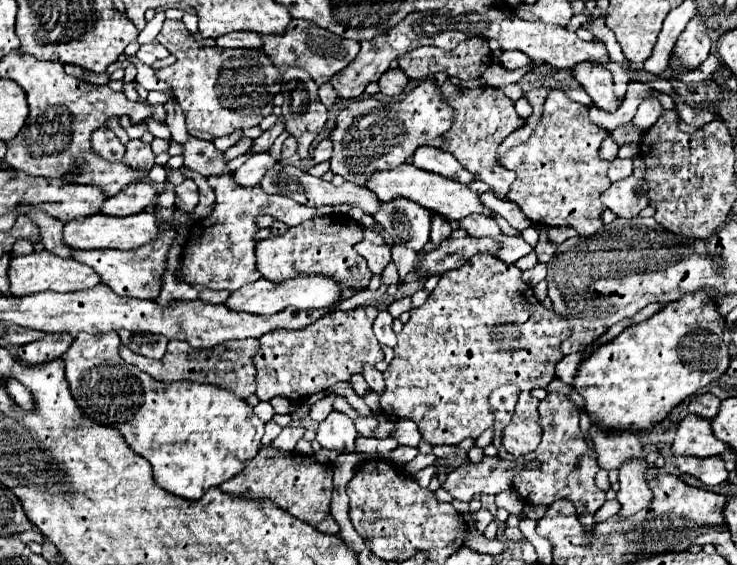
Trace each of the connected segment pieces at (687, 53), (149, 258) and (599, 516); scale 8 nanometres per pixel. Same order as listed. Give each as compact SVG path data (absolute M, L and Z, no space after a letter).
M702 15L690 19L690 23L682 31L674 47L674 53L686 71L698 69L702 61L706 61L706 57L710 55L710 39L706 35L706 25Z
M164 187L164 191L156 199L156 221L160 223L158 237L150 243L150 249L132 249L132 251L72 251L74 259L80 263L90 265L104 285L108 285L116 295L122 297L136 297L136 299L158 299L162 289L162 275L166 271L168 251L176 237L176 223L174 223L174 187Z
M606 501L606 503L596 511L594 519L596 519L598 523L602 523L602 521L618 515L618 511L620 511L620 503L618 503L618 501Z

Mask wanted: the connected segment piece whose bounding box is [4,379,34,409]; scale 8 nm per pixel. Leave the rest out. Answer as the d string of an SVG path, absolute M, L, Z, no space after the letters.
M4 379L4 385L8 389L8 395L22 407L22 409L34 409L34 399L32 399L32 393L22 385L22 383L16 383L14 379Z

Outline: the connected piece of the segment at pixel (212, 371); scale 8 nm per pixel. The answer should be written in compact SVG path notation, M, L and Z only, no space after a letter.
M258 339L222 343L220 347L214 347L214 349L194 349L184 341L172 341L164 359L158 359L158 361L136 355L124 345L120 345L120 357L126 363L136 365L140 371L148 373L156 381L164 381L164 383L194 381L194 383L208 383L208 385L212 383L216 387L222 387L222 389L228 389L228 391L236 393L236 397L240 397L240 399L246 399L246 397L254 395L256 369L254 369L254 363L252 363L252 355L256 353L256 347L258 347Z

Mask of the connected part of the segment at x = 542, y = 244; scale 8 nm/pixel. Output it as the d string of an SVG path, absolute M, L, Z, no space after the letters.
M540 231L540 241L538 241L538 245L536 245L534 251L536 251L540 263L546 263L546 261L552 259L552 255L556 251L556 245L548 239L548 233L546 231Z

